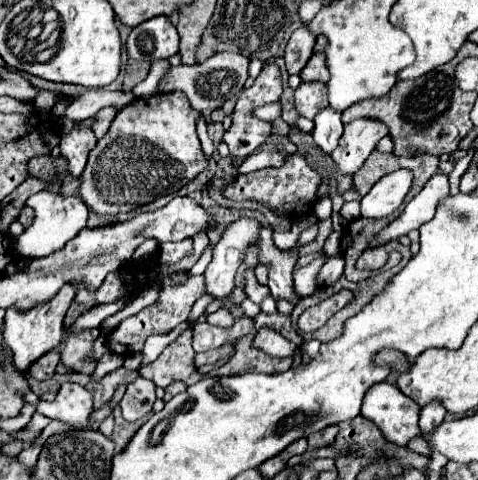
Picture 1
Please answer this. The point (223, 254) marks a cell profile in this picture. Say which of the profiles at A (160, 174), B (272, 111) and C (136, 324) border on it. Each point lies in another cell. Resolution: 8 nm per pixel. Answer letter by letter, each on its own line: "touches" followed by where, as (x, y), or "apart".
A: apart
B: apart
C: touches (204, 284)

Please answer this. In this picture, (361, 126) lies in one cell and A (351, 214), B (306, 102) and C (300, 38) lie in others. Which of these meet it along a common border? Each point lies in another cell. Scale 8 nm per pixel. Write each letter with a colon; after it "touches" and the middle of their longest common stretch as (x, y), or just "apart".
A: apart
B: apart
C: apart

